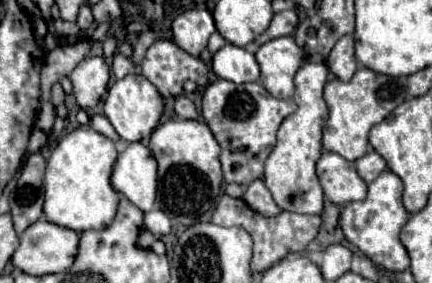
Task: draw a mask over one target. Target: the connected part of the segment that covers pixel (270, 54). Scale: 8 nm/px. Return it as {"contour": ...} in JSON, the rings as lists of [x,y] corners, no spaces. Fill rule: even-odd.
{"contour":[[[277,37],[255,51],[261,67],[261,85],[277,99],[291,99],[295,93],[293,77],[303,65],[303,49],[293,37]]]}

